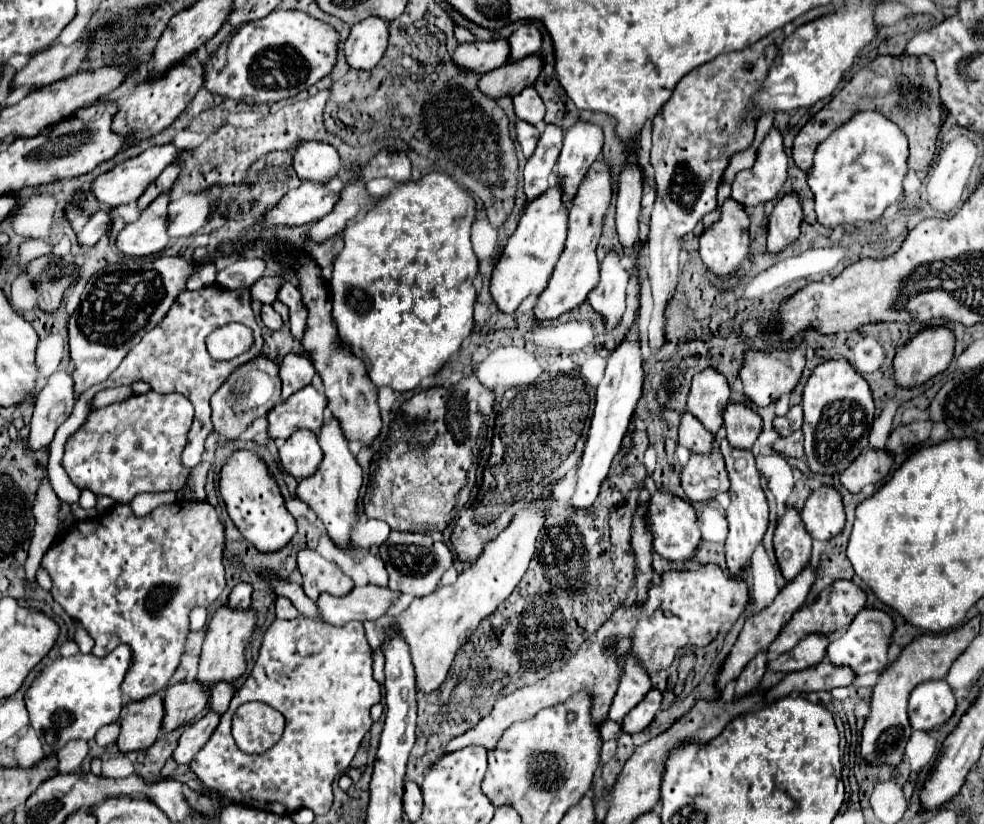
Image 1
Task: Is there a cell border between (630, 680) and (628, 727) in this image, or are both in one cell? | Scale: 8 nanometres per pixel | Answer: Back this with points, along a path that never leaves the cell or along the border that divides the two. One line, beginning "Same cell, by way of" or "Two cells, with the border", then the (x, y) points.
Two cells, with the border (622, 722), (623, 719), (629, 714), (629, 711), (632, 711), (645, 698), (645, 695), (647, 695), (647, 693), (652, 688)

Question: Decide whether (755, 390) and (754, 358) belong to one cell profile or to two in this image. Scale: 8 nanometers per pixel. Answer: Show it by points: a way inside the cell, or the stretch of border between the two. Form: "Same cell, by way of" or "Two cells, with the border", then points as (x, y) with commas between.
Same cell, by way of (761, 384)

